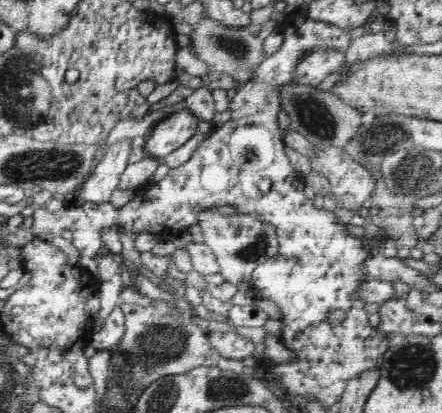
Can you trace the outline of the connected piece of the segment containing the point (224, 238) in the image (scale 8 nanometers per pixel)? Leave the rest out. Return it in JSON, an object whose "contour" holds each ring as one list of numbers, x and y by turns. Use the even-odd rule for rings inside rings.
{"contour":[[216,208,202,209,196,216,204,242,211,248,219,264,219,273,232,284,247,282,253,270,278,255,276,227,271,220,254,219,250,215,222,215]]}

